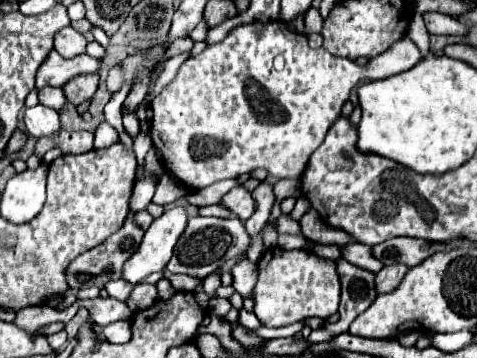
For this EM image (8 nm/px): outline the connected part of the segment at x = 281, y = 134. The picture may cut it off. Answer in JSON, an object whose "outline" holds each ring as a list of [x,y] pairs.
{"outline":[[[282,20],[240,24],[230,30],[220,44],[212,44],[196,58],[188,58],[180,66],[176,78],[152,100],[154,118],[150,124],[150,138],[162,156],[164,168],[188,190],[206,188],[224,178],[238,178],[256,168],[264,168],[276,178],[298,178],[310,154],[324,142],[328,128],[340,116],[350,90],[360,80],[377,80],[406,72],[422,58],[416,44],[404,36],[390,46],[390,50],[371,59],[368,66],[358,66],[352,60],[332,56],[324,48],[310,48],[308,40],[292,32]]]}

